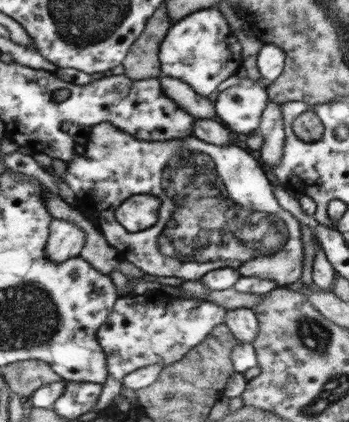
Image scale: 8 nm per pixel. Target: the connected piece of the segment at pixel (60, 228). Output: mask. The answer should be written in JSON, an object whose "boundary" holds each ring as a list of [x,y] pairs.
{"boundary":[[[52,218],[45,250],[50,261],[62,263],[77,258],[85,241],[86,234],[76,223]]]}

